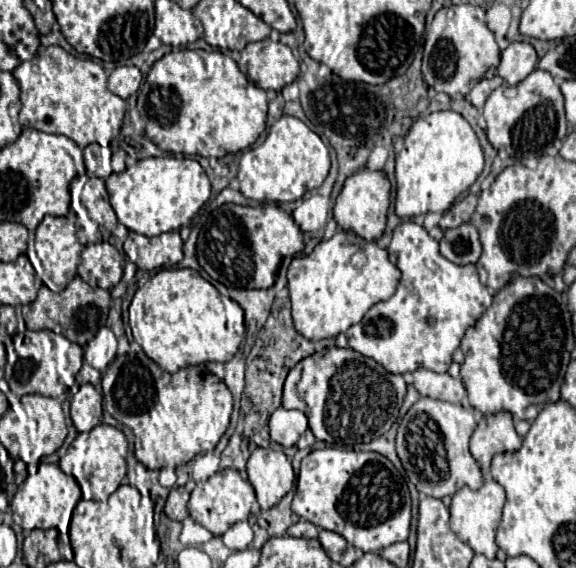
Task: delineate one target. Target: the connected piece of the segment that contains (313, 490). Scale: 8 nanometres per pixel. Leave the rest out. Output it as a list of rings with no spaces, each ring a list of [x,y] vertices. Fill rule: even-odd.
[[[340,448],[312,450],[300,466],[292,510],[318,528],[338,532],[362,552],[404,542],[410,532],[410,492],[390,460],[378,452]]]

